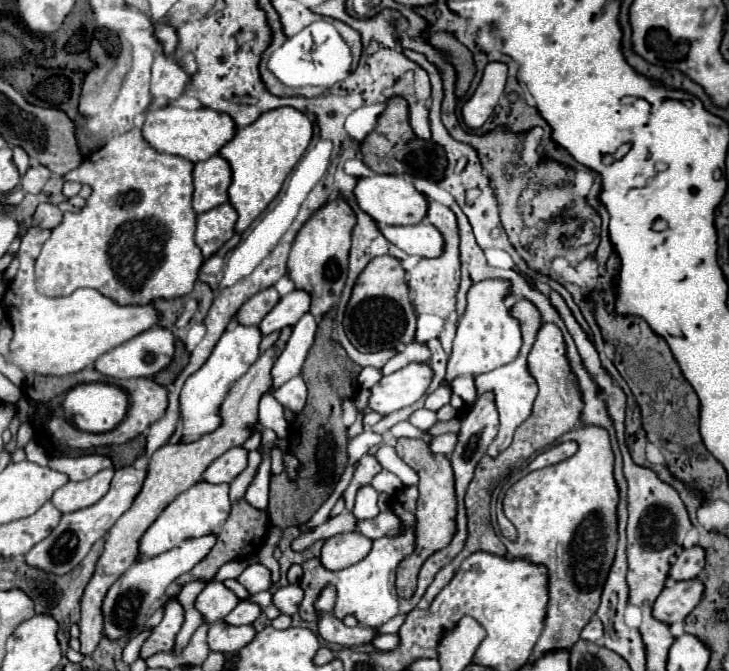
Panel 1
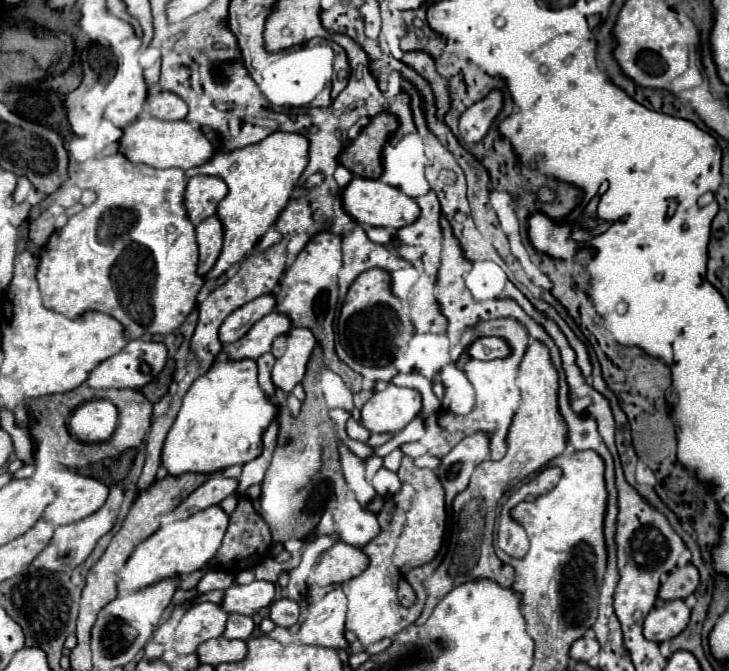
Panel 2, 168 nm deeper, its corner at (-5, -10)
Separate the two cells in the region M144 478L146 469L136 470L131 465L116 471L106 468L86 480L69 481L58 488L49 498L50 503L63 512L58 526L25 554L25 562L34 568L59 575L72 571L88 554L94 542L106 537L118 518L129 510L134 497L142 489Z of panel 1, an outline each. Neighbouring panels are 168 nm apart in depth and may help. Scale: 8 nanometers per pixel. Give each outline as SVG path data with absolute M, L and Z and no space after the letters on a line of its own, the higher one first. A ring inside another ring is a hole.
M132 465L114 471L106 495L88 508L62 514L58 526L44 540L30 549L28 554L25 554L25 562L34 568L59 575L72 571L88 554L94 542L106 537L107 532L118 521L118 518L129 510L134 497L138 494L139 489L142 489L144 478L146 478L146 469L136 470Z
M106 468L86 480L69 481L61 488L58 488L49 498L49 501L63 514L76 512L81 508L88 508L88 506L96 504L100 498L106 495L114 471L113 468Z

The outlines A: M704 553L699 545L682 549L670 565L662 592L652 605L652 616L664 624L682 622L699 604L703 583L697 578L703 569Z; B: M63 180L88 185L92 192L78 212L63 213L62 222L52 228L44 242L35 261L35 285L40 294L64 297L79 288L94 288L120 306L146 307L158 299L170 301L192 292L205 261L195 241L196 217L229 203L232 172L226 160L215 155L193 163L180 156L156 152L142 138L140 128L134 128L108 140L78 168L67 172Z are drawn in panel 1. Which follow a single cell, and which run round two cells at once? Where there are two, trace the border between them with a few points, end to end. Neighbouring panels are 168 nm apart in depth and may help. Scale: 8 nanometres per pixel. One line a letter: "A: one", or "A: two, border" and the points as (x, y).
A: two, border (668, 577), (677, 580), (696, 578)
B: two, border (195, 163), (191, 172), (193, 186), (191, 207), (196, 215)

